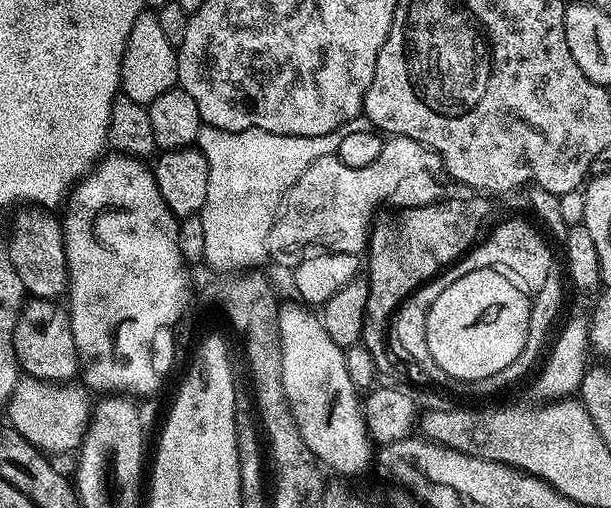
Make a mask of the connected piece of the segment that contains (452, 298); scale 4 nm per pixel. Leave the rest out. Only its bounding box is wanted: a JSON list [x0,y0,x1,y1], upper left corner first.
[427,268,530,382]

